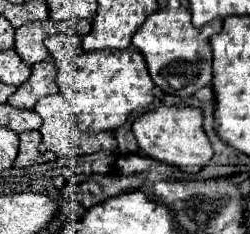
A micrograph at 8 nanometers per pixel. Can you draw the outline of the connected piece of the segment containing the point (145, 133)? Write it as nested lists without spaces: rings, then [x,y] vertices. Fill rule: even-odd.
[[[161,106],[153,112],[139,116],[133,122],[133,134],[139,142],[139,148],[155,160],[173,164],[173,166],[207,166],[213,148],[203,130],[203,114],[199,108],[191,106]]]

